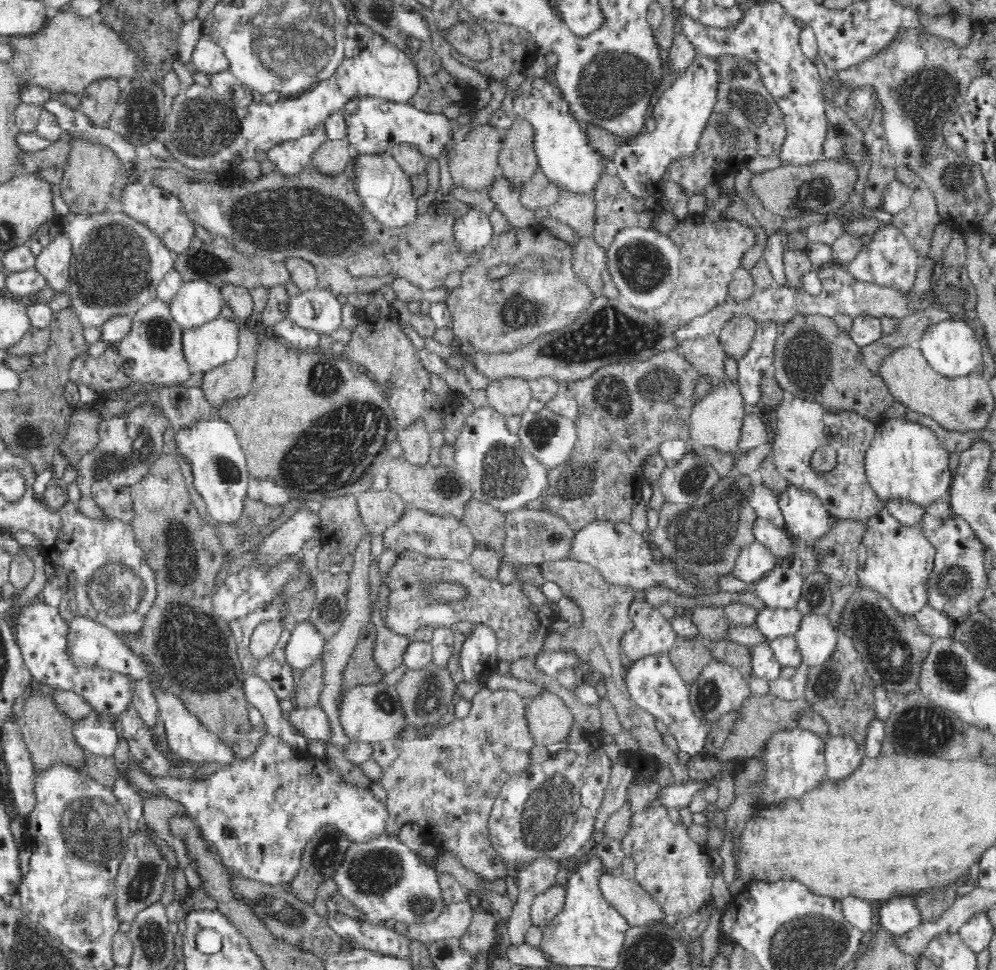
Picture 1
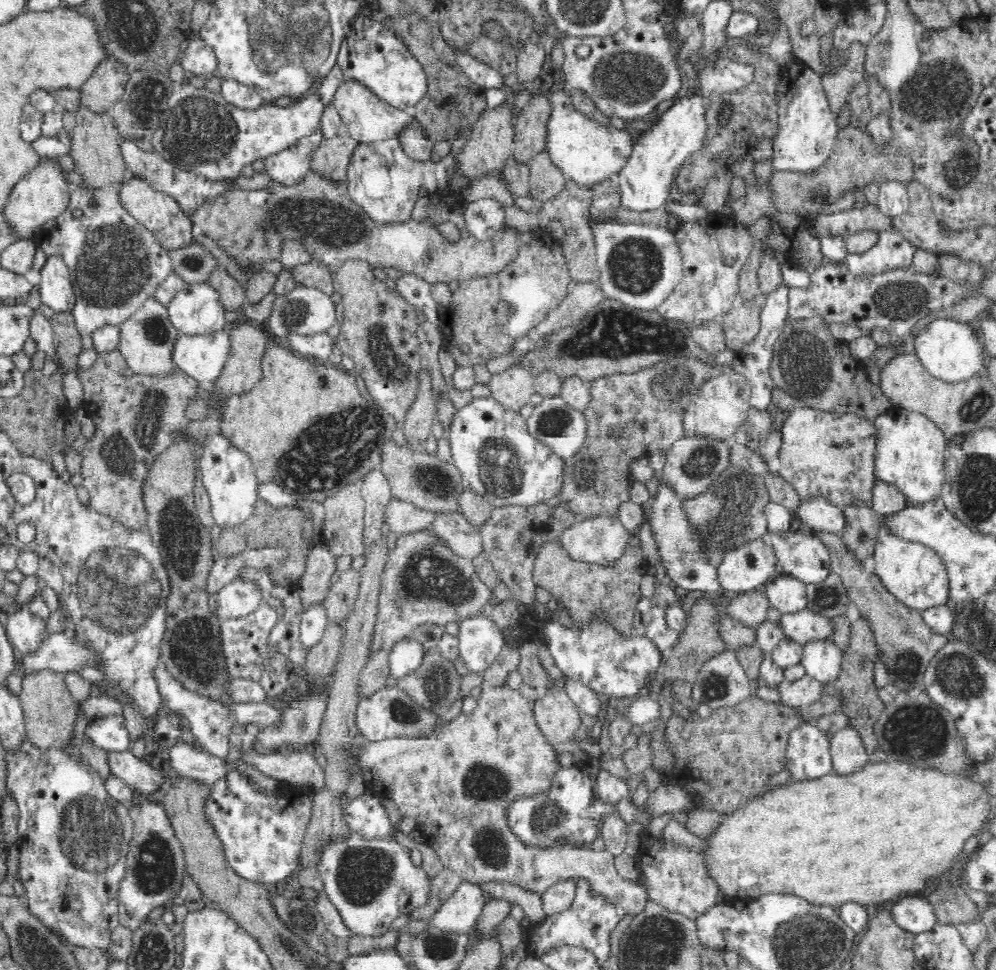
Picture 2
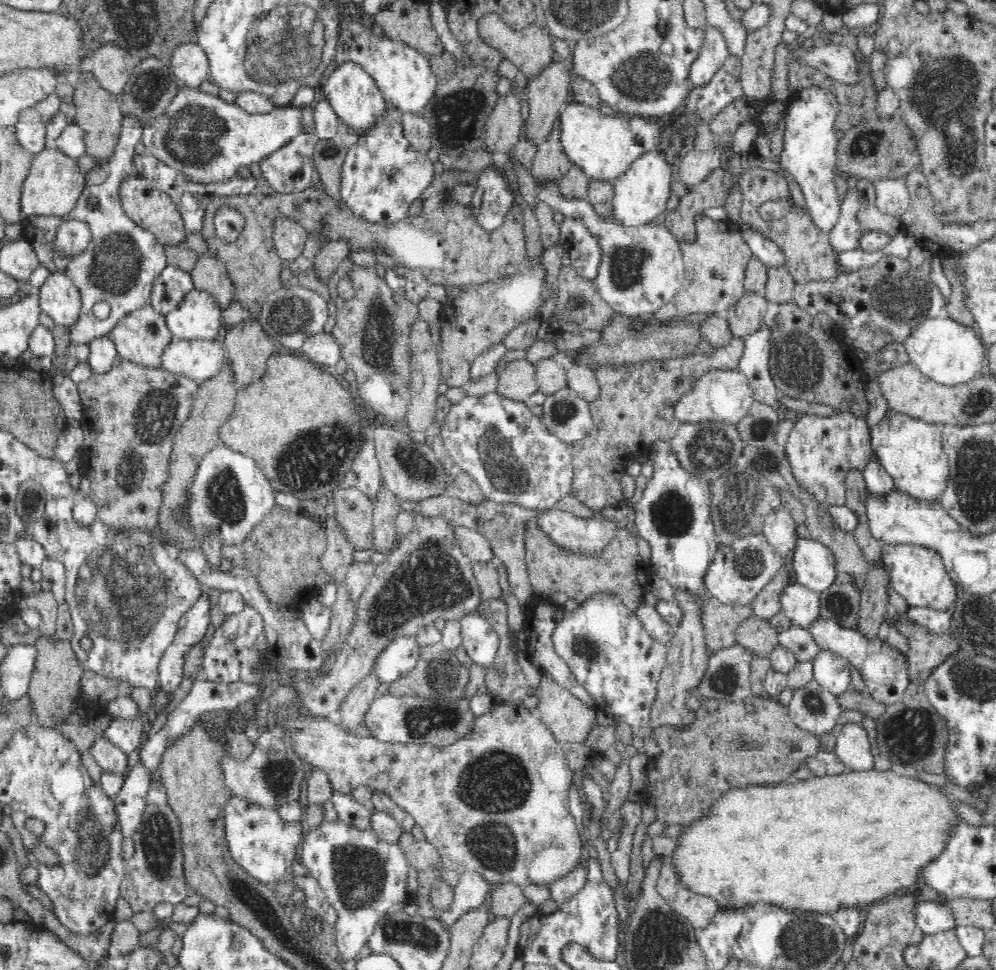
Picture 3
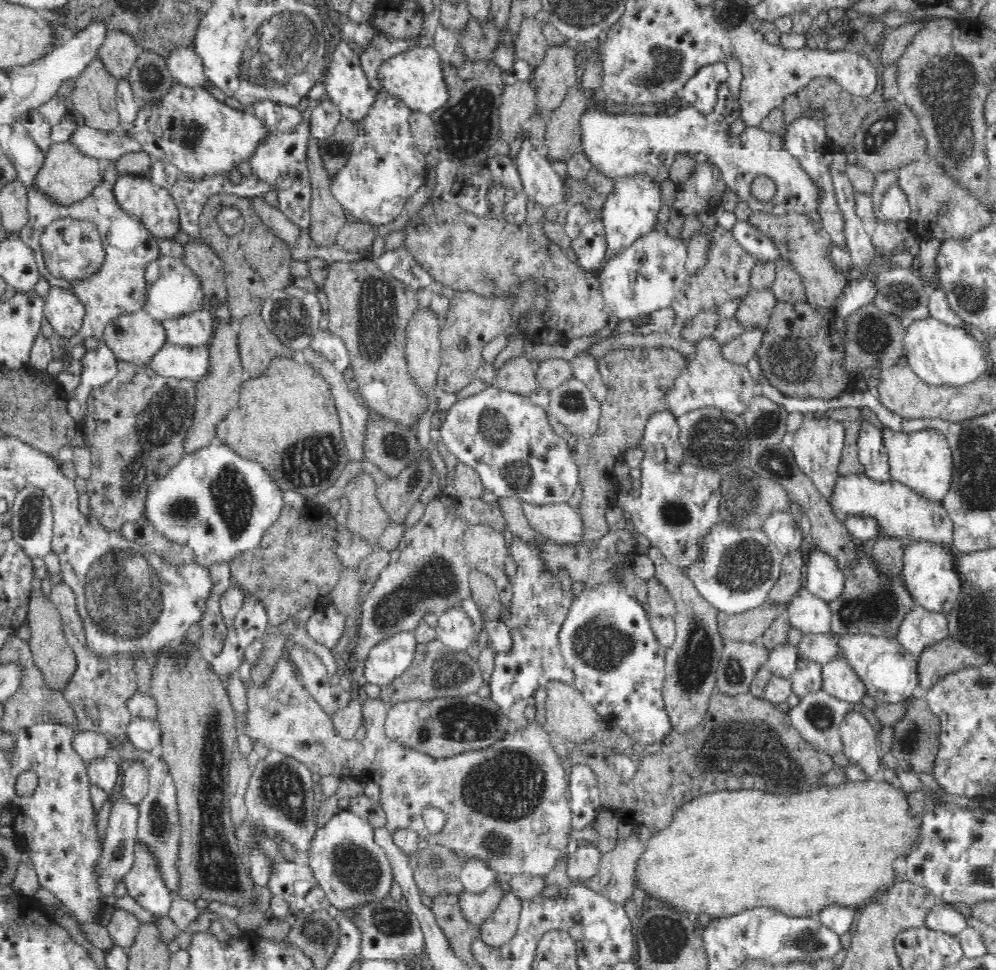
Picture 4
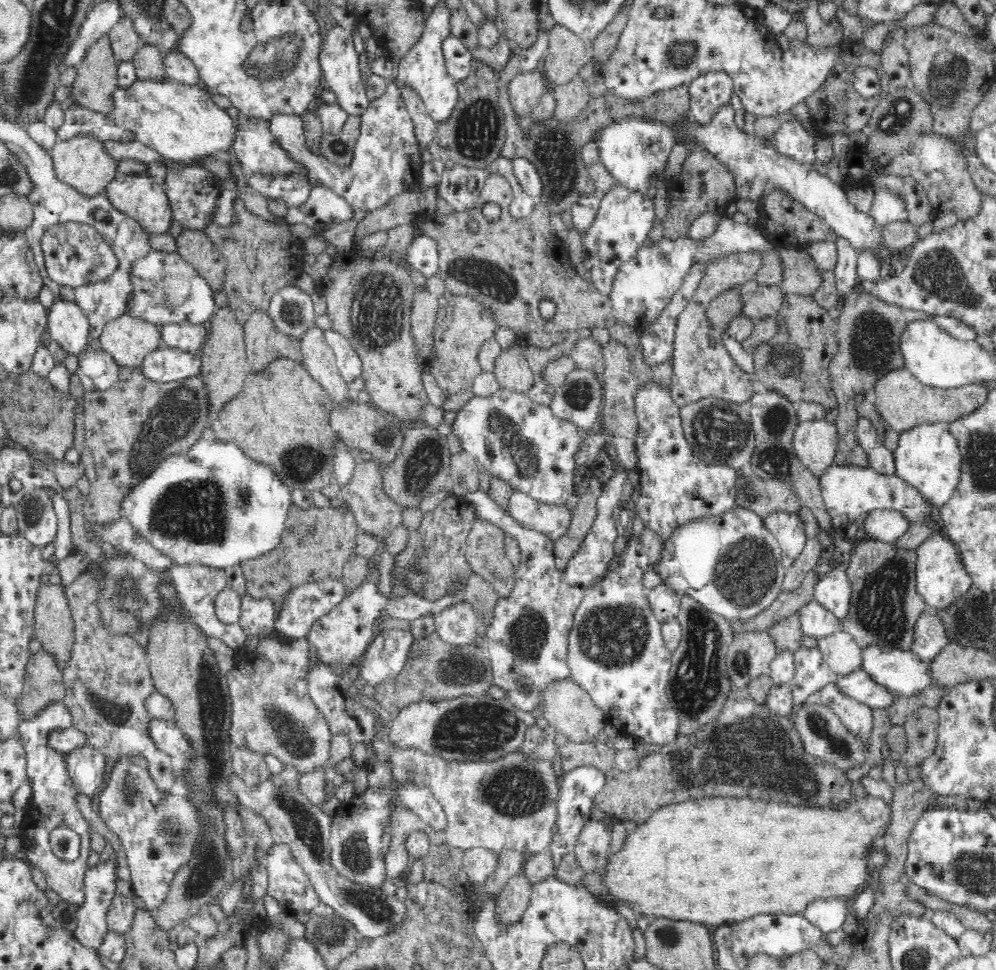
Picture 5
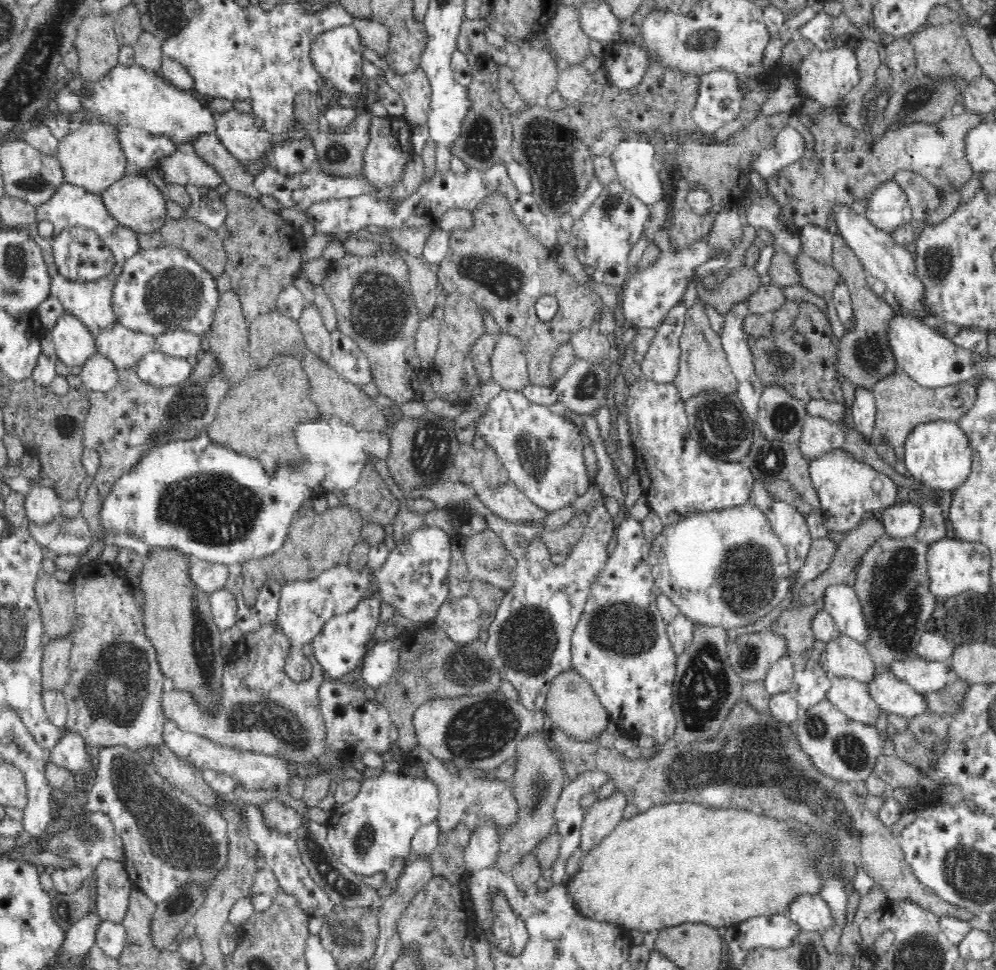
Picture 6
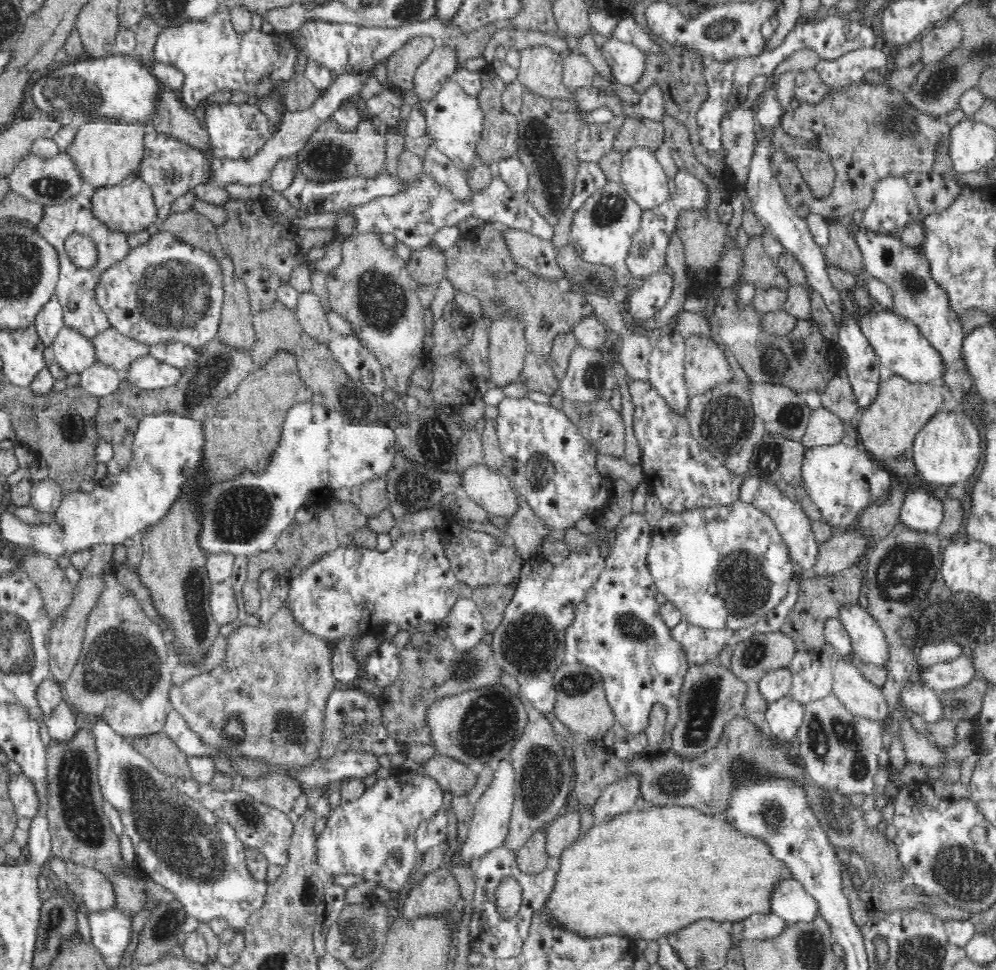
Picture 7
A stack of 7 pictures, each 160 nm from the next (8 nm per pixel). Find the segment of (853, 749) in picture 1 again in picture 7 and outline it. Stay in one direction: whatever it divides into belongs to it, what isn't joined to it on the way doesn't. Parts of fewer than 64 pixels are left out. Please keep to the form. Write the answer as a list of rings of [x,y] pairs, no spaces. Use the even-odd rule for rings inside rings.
[[[840,659],[833,670],[834,682],[832,694],[854,716],[876,721],[888,718],[887,701],[880,687],[866,680],[856,665]]]

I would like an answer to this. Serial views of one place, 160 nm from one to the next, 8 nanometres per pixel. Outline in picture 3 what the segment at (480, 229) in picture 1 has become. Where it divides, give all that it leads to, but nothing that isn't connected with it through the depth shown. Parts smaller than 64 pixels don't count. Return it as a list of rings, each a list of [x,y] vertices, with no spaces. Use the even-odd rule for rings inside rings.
[[[488,165],[479,173],[477,188],[468,207],[480,228],[486,232],[494,232],[502,226],[515,197],[508,188],[504,174],[494,165]]]

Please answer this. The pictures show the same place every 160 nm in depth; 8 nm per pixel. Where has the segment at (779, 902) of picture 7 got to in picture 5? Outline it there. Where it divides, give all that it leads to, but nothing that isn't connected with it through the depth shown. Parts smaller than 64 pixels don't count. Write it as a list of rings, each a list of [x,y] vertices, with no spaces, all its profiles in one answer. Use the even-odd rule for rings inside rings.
[[[837,897],[821,899],[810,904],[803,914],[808,921],[814,923],[814,926],[828,935],[844,926],[846,916],[850,912],[848,903],[849,901],[846,899],[838,899]]]

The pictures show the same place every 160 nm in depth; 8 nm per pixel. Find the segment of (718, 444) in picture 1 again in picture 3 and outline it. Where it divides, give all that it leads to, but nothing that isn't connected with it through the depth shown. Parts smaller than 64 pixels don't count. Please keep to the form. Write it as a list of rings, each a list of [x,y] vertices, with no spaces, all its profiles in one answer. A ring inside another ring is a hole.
[[[712,370],[698,378],[696,386],[676,404],[674,416],[680,424],[702,424],[702,422],[719,422],[720,424],[737,424],[744,418],[756,400],[747,378],[736,370]]]

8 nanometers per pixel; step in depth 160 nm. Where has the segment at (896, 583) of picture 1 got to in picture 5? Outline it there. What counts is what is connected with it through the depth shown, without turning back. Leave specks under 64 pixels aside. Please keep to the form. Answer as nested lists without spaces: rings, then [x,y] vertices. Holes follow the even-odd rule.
[[[942,532],[926,538],[916,552],[916,591],[922,596],[927,608],[932,611],[942,610],[952,605],[956,598],[965,594],[972,586],[972,580],[960,561],[960,556],[953,543]]]

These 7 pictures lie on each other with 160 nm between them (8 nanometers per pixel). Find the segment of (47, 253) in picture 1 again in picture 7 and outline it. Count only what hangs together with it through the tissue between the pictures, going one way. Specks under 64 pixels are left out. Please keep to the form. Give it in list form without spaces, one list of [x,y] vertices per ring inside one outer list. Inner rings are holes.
[[[66,325],[58,332],[51,347],[54,360],[68,374],[80,374],[97,360],[93,341]]]

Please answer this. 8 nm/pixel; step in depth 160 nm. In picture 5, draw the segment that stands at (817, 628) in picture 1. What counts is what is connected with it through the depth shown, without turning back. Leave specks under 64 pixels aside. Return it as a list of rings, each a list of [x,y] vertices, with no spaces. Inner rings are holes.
[[[862,669],[831,676],[833,685],[844,695],[872,708],[886,708],[895,697],[878,686]]]

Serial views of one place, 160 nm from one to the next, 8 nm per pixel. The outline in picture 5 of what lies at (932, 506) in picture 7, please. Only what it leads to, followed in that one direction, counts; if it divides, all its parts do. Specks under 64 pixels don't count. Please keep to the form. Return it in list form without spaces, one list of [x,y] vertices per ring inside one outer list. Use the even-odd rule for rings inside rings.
[[[874,510],[864,518],[862,532],[872,541],[894,543],[910,525],[900,513],[892,510]]]

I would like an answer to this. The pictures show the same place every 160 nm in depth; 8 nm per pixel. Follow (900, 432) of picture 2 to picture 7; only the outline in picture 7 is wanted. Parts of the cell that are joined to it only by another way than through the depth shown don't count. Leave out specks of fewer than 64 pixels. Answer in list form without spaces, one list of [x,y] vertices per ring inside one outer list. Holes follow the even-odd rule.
[[[964,411],[942,412],[933,416],[916,434],[912,443],[912,458],[917,474],[934,486],[966,483],[976,472],[980,458],[980,433]]]

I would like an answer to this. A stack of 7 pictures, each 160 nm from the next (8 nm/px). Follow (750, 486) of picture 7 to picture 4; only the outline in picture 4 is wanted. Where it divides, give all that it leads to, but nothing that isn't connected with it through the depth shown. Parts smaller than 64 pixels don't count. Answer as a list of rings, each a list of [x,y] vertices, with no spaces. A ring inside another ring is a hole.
[[[772,512],[762,530],[784,557],[801,549],[803,533],[789,512]]]

